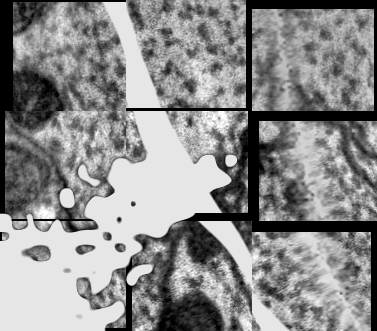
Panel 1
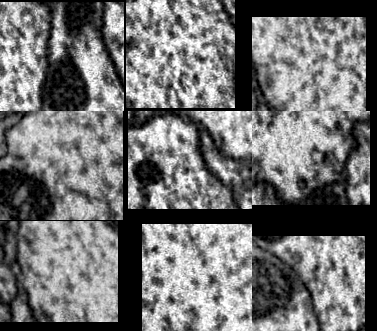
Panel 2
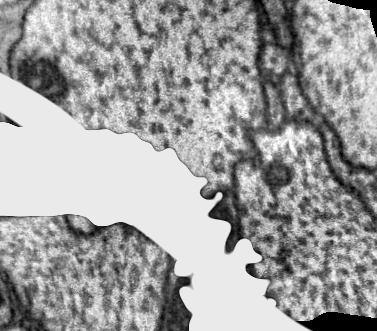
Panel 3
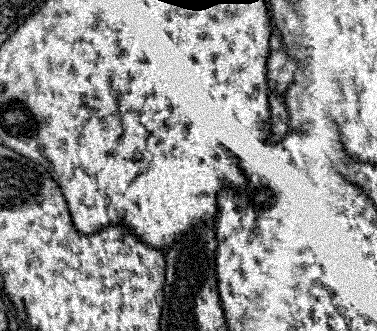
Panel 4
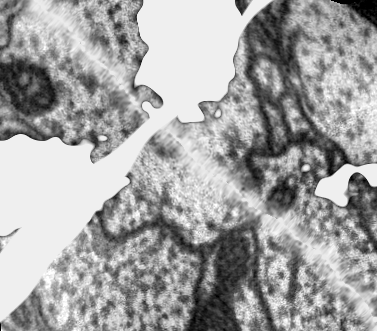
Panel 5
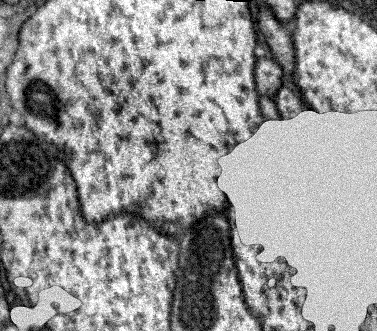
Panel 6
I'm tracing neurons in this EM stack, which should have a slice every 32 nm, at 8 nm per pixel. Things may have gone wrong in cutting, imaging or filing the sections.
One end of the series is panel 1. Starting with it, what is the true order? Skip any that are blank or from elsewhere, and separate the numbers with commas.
1, 2, 5, 3, 4, 6

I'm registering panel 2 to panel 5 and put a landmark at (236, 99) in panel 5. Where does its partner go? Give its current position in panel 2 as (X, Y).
(248, 318)

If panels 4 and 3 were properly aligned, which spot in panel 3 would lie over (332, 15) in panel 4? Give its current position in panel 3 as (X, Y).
(330, 17)

